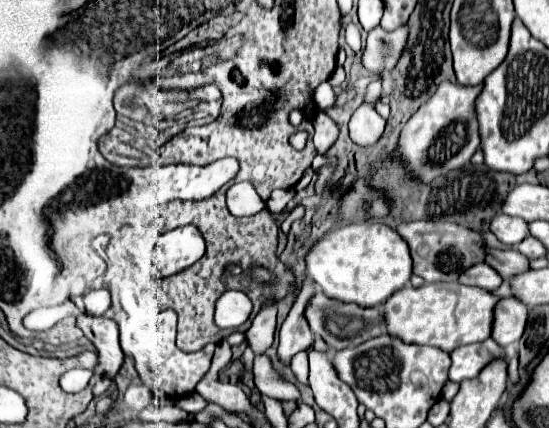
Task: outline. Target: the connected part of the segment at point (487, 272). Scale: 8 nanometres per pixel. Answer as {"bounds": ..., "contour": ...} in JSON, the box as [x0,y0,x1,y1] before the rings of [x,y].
{"bounds":[457,262,503,292],"contour":[[[479,262],[477,266],[471,266],[469,270],[465,270],[465,274],[461,274],[461,278],[457,278],[457,282],[465,284],[465,286],[477,286],[477,288],[483,288],[487,292],[493,292],[499,288],[499,284],[503,280],[491,266],[487,266],[485,262]]]}

